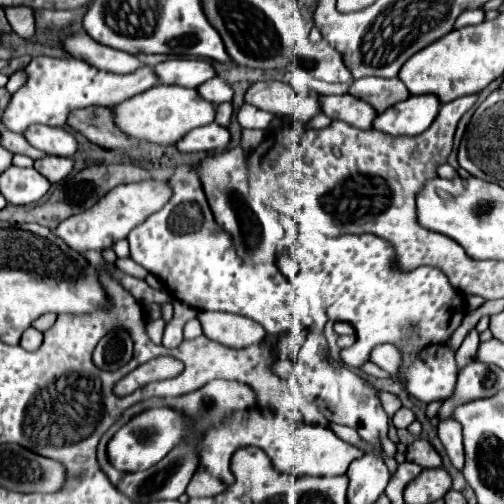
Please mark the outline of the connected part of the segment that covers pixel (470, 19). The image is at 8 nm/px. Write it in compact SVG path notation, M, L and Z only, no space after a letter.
M468 10L468 12L460 14L460 18L456 20L456 28L470 26L470 24L480 24L480 22L484 22L484 10Z

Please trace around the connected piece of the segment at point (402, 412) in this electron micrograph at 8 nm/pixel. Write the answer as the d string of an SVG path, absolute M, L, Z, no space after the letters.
M400 408L400 410L394 414L392 424L394 424L396 428L408 428L414 420L416 420L416 418L414 418L414 412L412 412L412 410L408 410L408 408Z

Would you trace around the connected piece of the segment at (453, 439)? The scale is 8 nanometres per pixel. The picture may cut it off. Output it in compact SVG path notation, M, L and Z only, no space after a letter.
M448 418L438 424L438 436L446 448L446 454L454 468L462 472L464 468L464 448L462 448L462 428L456 420Z

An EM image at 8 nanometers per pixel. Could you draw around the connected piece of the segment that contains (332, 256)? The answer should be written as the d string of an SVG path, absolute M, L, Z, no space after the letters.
M322 236L318 244L310 244L306 258L310 266L320 266L330 276L326 290L328 318L350 322L356 330L356 344L340 353L341 362L348 366L358 368L368 362L372 348L378 344L394 344L402 354L416 352L424 344L444 344L466 314L464 296L450 286L440 268L418 266L412 272L392 268L394 250L378 236Z

